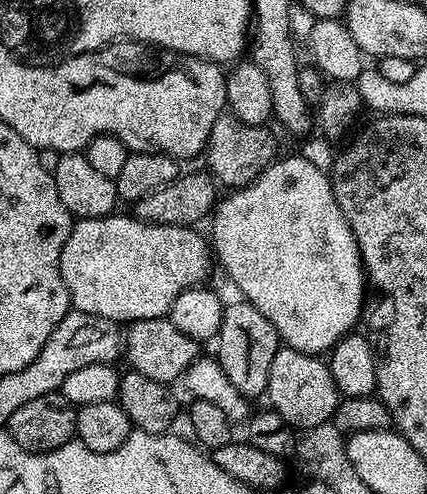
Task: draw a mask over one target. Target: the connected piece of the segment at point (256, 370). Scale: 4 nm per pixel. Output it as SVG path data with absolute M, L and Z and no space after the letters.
M237 298L237 301L226 303L221 332L215 341L215 359L223 366L223 374L231 378L235 390L250 398L266 395L265 387L267 378L271 374L271 358L275 358L279 347L279 337L275 326L259 314L254 304L250 304L244 298Z

